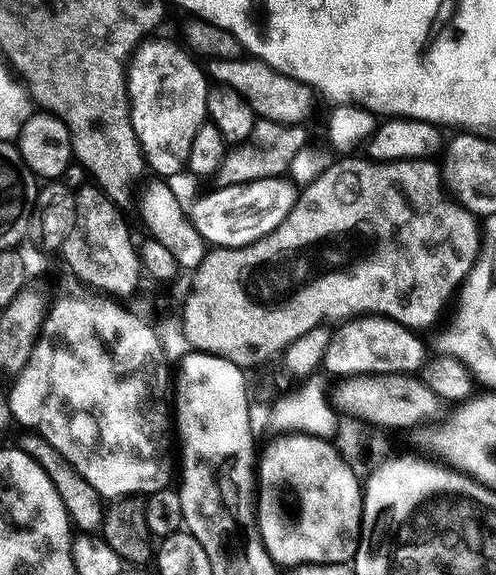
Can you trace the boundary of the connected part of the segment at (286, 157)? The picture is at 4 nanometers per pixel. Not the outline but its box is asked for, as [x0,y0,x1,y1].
[180,115,309,205]

